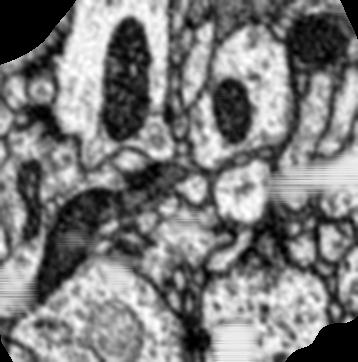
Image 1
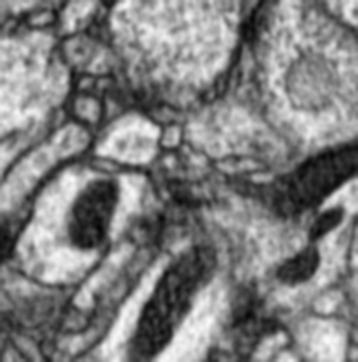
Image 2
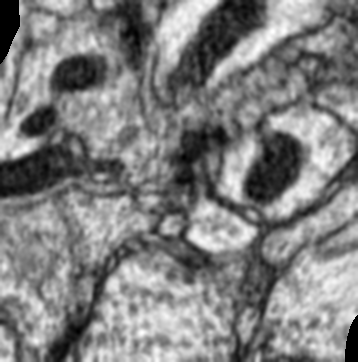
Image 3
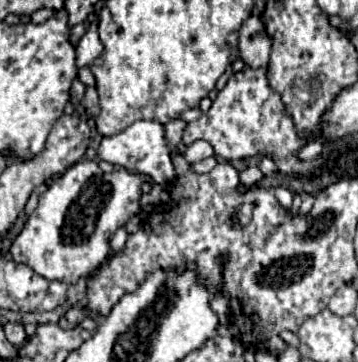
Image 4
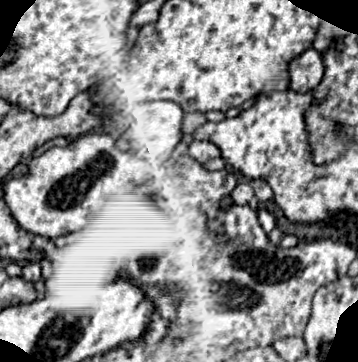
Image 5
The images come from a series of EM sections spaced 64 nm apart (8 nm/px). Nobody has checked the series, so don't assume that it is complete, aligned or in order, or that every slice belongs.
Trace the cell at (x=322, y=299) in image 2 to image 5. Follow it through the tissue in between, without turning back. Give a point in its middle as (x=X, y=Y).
(x=290, y=349)

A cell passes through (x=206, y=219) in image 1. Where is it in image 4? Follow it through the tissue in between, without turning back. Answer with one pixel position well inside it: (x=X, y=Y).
(x=174, y=130)

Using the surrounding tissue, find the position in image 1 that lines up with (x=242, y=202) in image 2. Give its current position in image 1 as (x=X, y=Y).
(x=116, y=195)

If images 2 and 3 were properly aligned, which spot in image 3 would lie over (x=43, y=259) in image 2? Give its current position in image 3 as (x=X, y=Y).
(x=326, y=137)

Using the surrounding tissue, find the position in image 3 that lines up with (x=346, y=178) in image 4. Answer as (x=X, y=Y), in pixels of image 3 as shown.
(x=12, y=163)

